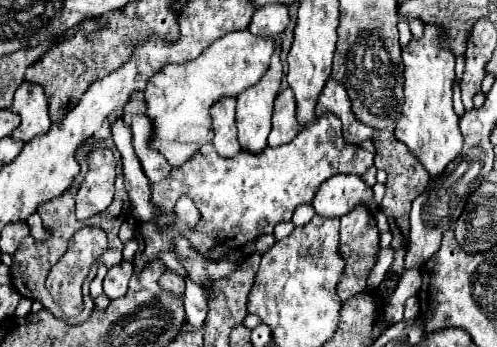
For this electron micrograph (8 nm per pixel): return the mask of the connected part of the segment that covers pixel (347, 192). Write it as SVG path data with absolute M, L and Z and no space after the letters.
M336 174L328 178L312 200L320 216L344 216L358 206L366 206L372 214L378 212L372 188L356 174Z

